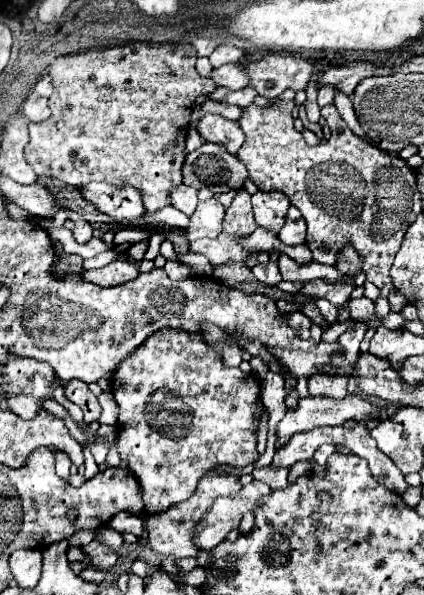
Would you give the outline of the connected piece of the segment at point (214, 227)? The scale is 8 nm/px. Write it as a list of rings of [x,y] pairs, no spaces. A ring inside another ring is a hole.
[[[205,200],[199,202],[197,210],[189,218],[189,226],[185,228],[187,240],[197,240],[197,238],[217,238],[221,232],[225,208],[215,200]]]

